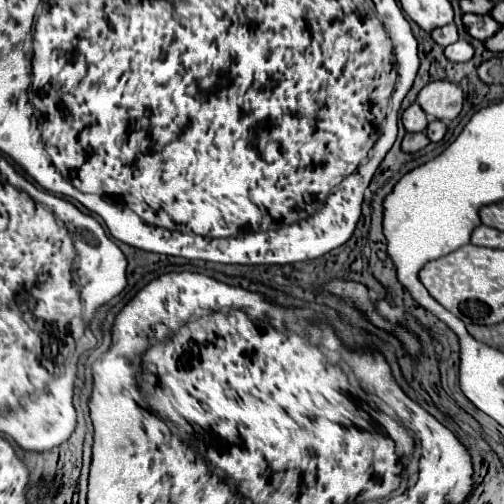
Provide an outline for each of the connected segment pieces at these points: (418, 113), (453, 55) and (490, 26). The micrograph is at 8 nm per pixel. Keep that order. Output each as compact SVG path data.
M412 103L402 115L402 123L406 131L424 131L428 125L428 119L426 119L426 113L418 107L418 103Z
M456 41L456 43L452 43L452 45L448 45L448 47L444 49L444 55L446 55L446 59L450 59L450 61L464 63L464 61L470 61L470 59L472 59L474 49L472 49L472 45L466 43L466 41Z
M466 13L466 15L462 15L462 23L464 23L468 35L474 37L474 39L480 39L480 41L492 37L500 29L500 23L490 19L490 15Z

